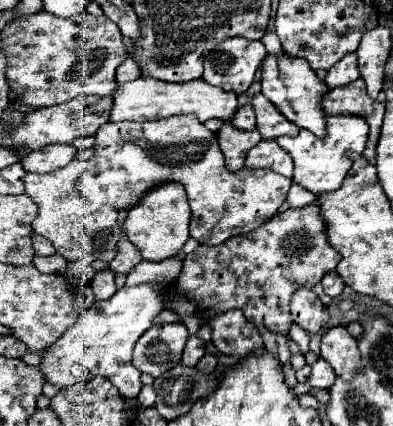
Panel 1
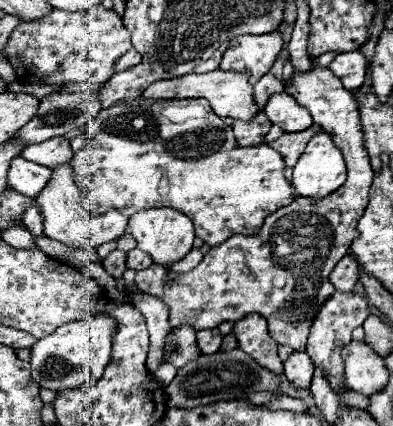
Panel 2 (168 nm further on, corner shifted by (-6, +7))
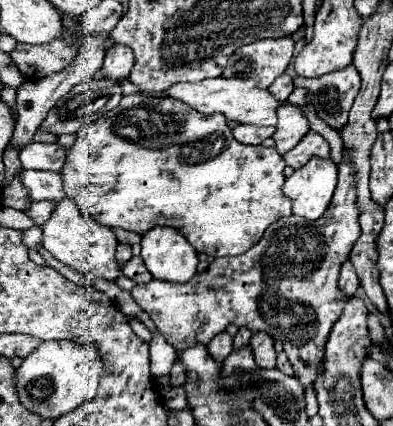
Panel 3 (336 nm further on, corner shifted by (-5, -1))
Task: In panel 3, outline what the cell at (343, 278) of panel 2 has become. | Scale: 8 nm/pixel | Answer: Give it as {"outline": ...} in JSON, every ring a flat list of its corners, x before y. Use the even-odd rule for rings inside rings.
{"outline":[[347,260,343,266,341,266,341,278,339,278,339,286,345,294,353,296,355,290,359,288,359,278,357,278,357,272,353,268,353,264]]}

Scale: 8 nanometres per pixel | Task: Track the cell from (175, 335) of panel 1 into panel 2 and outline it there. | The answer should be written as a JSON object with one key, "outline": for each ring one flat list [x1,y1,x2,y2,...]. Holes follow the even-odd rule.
{"outline":[[184,324,180,328,174,328,164,344,164,362,182,368,196,356,200,356,200,350,196,346,196,330]]}

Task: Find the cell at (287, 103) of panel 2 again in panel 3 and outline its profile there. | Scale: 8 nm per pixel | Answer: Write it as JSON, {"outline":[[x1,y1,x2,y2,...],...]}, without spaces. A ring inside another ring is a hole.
{"outline":[[289,102,277,110,277,116,279,116,279,122,277,122,273,140,275,140,275,150,283,156,285,152,289,152,299,144,299,140,309,130,309,122,301,114,301,110]]}

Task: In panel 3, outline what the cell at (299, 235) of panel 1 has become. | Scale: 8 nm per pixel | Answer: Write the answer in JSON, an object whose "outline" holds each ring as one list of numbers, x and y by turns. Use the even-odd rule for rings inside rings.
{"outline":[[347,154,339,164,339,184,335,188,335,196,327,212,317,220,309,222,295,214,271,224,263,238,251,246,245,254,215,258,205,272,195,274,189,284,171,284,163,280,151,280,149,284,137,284,131,290,135,302,149,314,155,322,157,330,161,330,163,338,177,350,183,352,195,344,207,344,227,328,227,324,247,326,251,332,269,332,273,338,283,342,283,348,289,356,289,362,295,370,299,382,309,388,315,384,315,376,323,366,323,348,327,344,327,336,339,320,345,302,349,296,339,288,339,268,349,258,349,252,359,238,359,222,357,222,357,206,355,206,355,176,353,164]]}

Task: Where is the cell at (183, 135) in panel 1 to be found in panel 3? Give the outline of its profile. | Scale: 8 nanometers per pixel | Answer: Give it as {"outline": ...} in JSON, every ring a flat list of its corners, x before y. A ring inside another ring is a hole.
{"outline":[[133,94,133,96,123,96,123,100,119,102,117,108,109,110,105,116,101,116,99,120,83,126,77,134,75,144,67,150,67,162,61,170,63,176,63,188,65,194,77,202,79,210,87,216,93,216,99,224,111,226,111,228,123,228,129,232,149,232,155,226,169,226,179,230,197,252,203,252,207,256,233,256,233,254,243,254,247,252,255,242,261,240,263,232,269,228,269,224,277,222,283,216,291,216,291,200,281,192,281,186,285,182,283,176,283,168,285,168,285,160,275,152,275,148,265,148,265,146,245,146,241,142,237,142,231,134,231,128,227,126,227,118,219,116,219,114,201,114,195,112,193,108,187,108,187,104,183,104,181,100,171,100,171,98,155,98,155,96,141,96,141,94]]}

